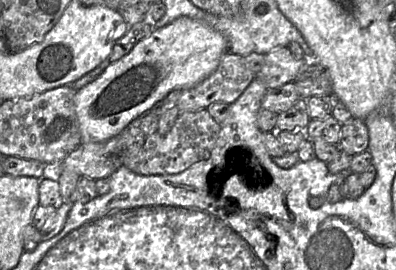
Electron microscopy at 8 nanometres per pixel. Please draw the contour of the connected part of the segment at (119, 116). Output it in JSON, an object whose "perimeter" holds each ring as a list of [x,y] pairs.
{"perimeter":[[[182,16],[155,29],[94,81],[77,90],[73,102],[81,143],[103,142],[120,135],[130,122],[151,111],[172,90],[192,87],[207,78],[226,52],[223,35],[203,21]]]}

